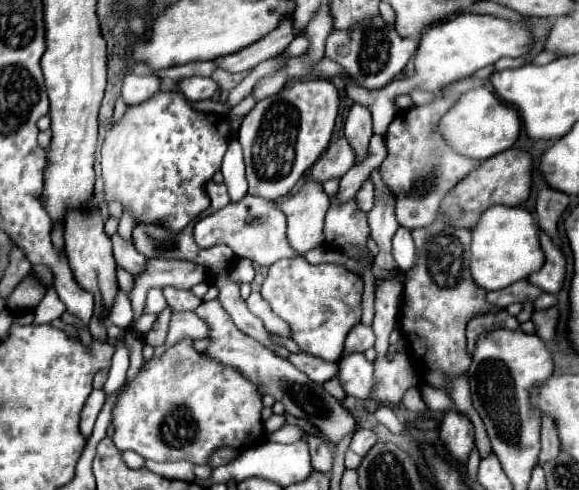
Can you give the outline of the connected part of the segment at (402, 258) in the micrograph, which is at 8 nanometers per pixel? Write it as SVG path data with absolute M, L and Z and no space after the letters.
M399 227L395 231L395 237L393 237L393 257L395 257L395 263L399 265L401 271L409 271L413 265L415 265L415 245L413 245L413 237L411 237L411 231Z

